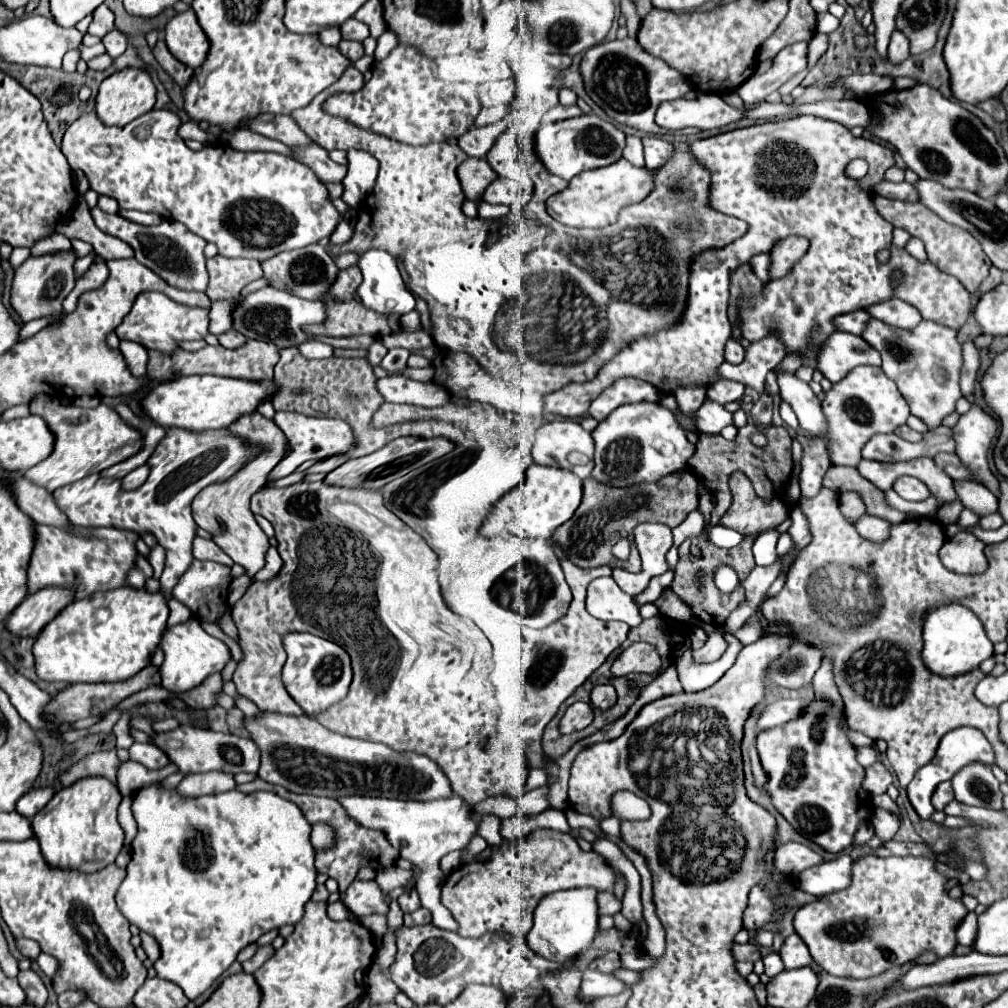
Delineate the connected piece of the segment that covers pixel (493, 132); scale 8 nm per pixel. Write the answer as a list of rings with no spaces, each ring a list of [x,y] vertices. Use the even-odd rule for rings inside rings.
[[[501,120],[501,122],[489,124],[487,128],[473,128],[459,138],[459,148],[469,158],[485,158],[487,152],[491,150],[491,146],[495,144],[497,136],[505,130],[505,126],[507,126],[507,122]]]

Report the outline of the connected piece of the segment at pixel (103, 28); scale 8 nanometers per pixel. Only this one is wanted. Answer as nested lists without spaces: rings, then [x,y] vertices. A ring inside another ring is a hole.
[[[105,4],[97,6],[97,8],[93,10],[93,20],[91,20],[87,32],[103,38],[111,28],[115,28],[115,24],[113,24],[113,12],[111,12]]]

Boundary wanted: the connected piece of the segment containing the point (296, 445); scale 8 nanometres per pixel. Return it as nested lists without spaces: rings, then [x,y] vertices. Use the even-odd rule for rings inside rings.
[[[277,412],[275,414],[275,424],[287,436],[289,444],[293,446],[293,452],[291,452],[291,456],[287,456],[285,460],[281,460],[273,468],[273,472],[271,472],[269,478],[289,476],[305,460],[323,460],[323,458],[329,458],[329,456],[345,454],[355,444],[355,434],[353,434],[351,426],[345,420],[341,420],[341,418],[311,418],[311,416],[303,416],[303,414],[295,414],[295,412]]]

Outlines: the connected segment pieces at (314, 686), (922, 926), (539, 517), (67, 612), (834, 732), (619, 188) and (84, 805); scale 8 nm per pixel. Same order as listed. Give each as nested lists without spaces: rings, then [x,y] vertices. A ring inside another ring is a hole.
[[[307,632],[285,634],[283,646],[287,650],[287,662],[283,668],[285,688],[307,716],[315,716],[347,696],[353,670],[351,670],[351,658],[341,646]],[[297,660],[305,660],[305,662],[299,664]]]
[[[865,856],[853,866],[853,882],[847,890],[841,890],[837,894],[823,896],[819,902],[803,906],[795,912],[793,925],[795,932],[807,944],[813,960],[831,976],[843,976],[843,978],[871,978],[879,976],[885,970],[891,970],[895,966],[903,966],[915,958],[919,958],[923,952],[933,952],[937,958],[951,956],[957,938],[955,928],[961,924],[961,920],[967,916],[967,908],[961,900],[949,898],[945,892],[947,876],[939,874],[933,868],[931,858],[913,858],[913,856]],[[853,924],[859,928],[863,924],[861,936],[847,934],[845,926]]]
[[[531,464],[523,484],[515,488],[515,492],[509,492],[495,504],[491,510],[491,516],[481,528],[483,536],[501,536],[501,534],[515,534],[515,536],[529,536],[529,538],[551,538],[557,526],[565,524],[577,506],[581,504],[583,488],[581,478],[577,478],[573,472],[553,466],[541,466]],[[501,524],[501,526],[499,526]]]
[[[123,586],[109,592],[95,592],[87,602],[71,602],[35,638],[33,654],[41,680],[67,684],[119,682],[151,664],[169,616],[167,602],[159,592]]]
[[[815,698],[795,720],[757,734],[759,760],[767,776],[765,790],[773,806],[801,836],[833,854],[851,846],[857,826],[871,816],[871,798],[861,792],[865,772],[855,758],[857,748],[841,728],[841,720],[841,708]]]
[[[625,158],[619,164],[599,168],[595,172],[583,172],[569,182],[569,186],[547,200],[547,212],[561,224],[575,228],[595,228],[615,223],[622,207],[641,202],[653,192],[653,174],[647,168],[631,166]]]
[[[87,776],[61,788],[53,796],[51,804],[33,818],[33,832],[41,844],[45,860],[51,866],[75,868],[87,874],[115,862],[125,840],[125,832],[117,820],[121,798],[119,788],[103,776]]]

